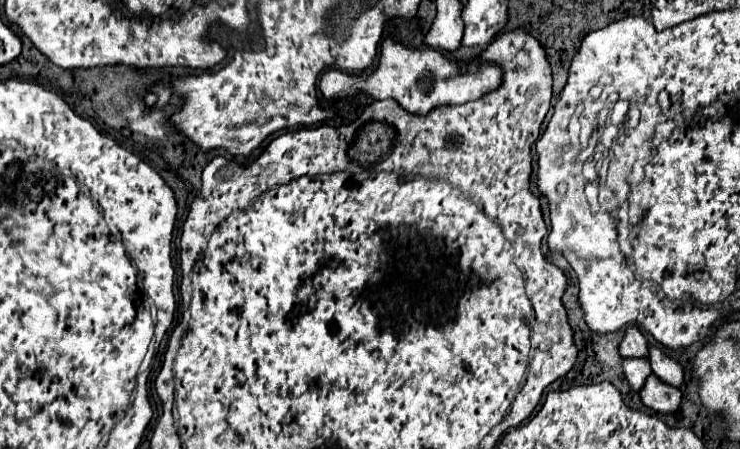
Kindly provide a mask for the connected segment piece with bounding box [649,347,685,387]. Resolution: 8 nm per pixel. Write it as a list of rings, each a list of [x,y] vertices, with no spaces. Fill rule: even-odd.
[[[651,347],[651,353],[649,353],[649,363],[653,367],[653,373],[667,385],[673,385],[673,387],[681,387],[683,385],[683,379],[685,379],[685,373],[683,373],[683,367],[667,357],[663,351],[657,351],[655,347]]]

